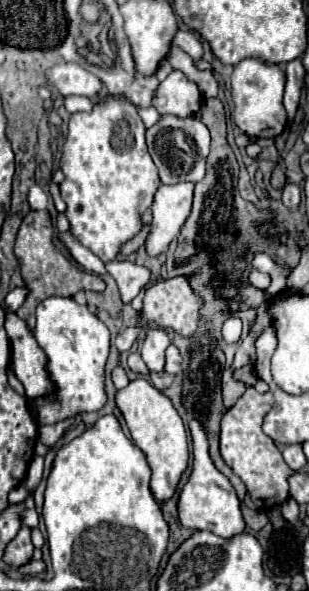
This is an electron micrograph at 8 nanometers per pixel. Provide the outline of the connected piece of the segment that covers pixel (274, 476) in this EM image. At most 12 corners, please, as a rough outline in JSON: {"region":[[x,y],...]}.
{"region":[[255,388],[221,420],[221,456],[259,510],[289,496],[285,464],[261,430],[273,394]]}

